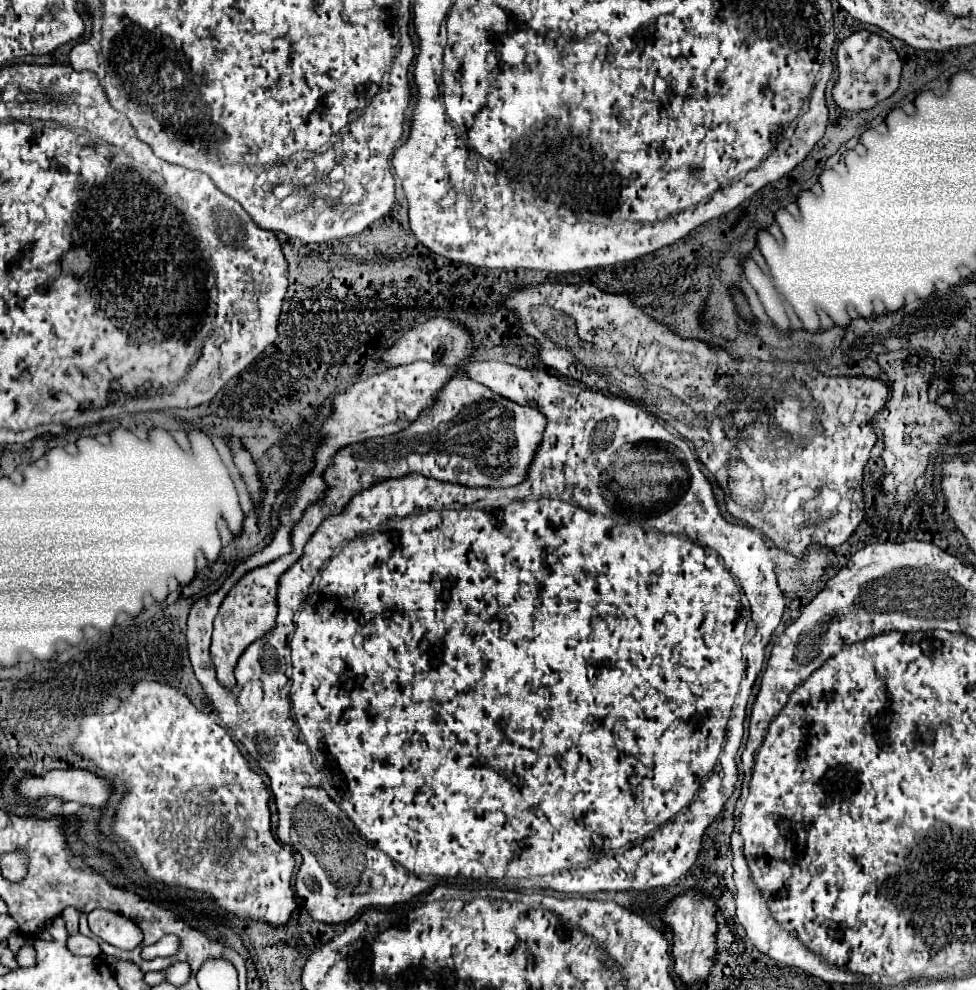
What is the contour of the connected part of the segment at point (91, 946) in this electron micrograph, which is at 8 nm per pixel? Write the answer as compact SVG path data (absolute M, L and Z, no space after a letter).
M72 935L66 939L66 947L72 955L86 955L86 957L98 957L102 951L96 943L96 939L84 937L84 935Z

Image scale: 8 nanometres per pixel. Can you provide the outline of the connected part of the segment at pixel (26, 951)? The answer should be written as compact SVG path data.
M32 939L26 941L26 945L18 951L16 959L18 959L20 967L32 967L32 965L36 963L36 951L34 951L34 947L32 947Z

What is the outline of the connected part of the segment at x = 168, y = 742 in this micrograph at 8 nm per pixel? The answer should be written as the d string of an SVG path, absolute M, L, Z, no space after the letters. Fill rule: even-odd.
M140 681L140 683L136 683L132 693L120 703L118 711L114 711L110 715L86 715L82 719L80 735L74 741L74 749L78 753L88 755L90 759L94 759L100 765L100 769L104 771L106 777L116 779L118 785L128 789L124 801L118 805L118 811L116 811L116 835L120 835L122 839L128 841L128 845L136 851L138 859L142 861L144 869L154 879L164 881L168 885L184 885L188 889L210 893L220 909L236 913L242 919L254 919L254 921L262 919L262 921L268 921L274 927L284 925L288 921L288 917L296 909L296 899L294 899L294 891L292 891L294 857L292 857L292 853L288 849L284 849L274 839L274 835L270 831L270 809L268 809L270 795L266 791L266 785L264 785L262 777L248 767L248 761L242 757L242 753L234 745L234 741L228 735L228 731L224 727L220 727L218 723L214 723L206 713L198 711L180 689L170 687L170 685L162 685L162 683L156 683L156 681L144 681L144 683Z

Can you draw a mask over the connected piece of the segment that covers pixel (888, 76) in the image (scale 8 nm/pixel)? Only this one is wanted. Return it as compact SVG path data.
M870 31L852 33L848 39L840 43L836 63L838 63L838 81L834 85L832 95L836 105L846 111L872 109L876 103L888 99L898 89L902 63L886 37L874 35Z

